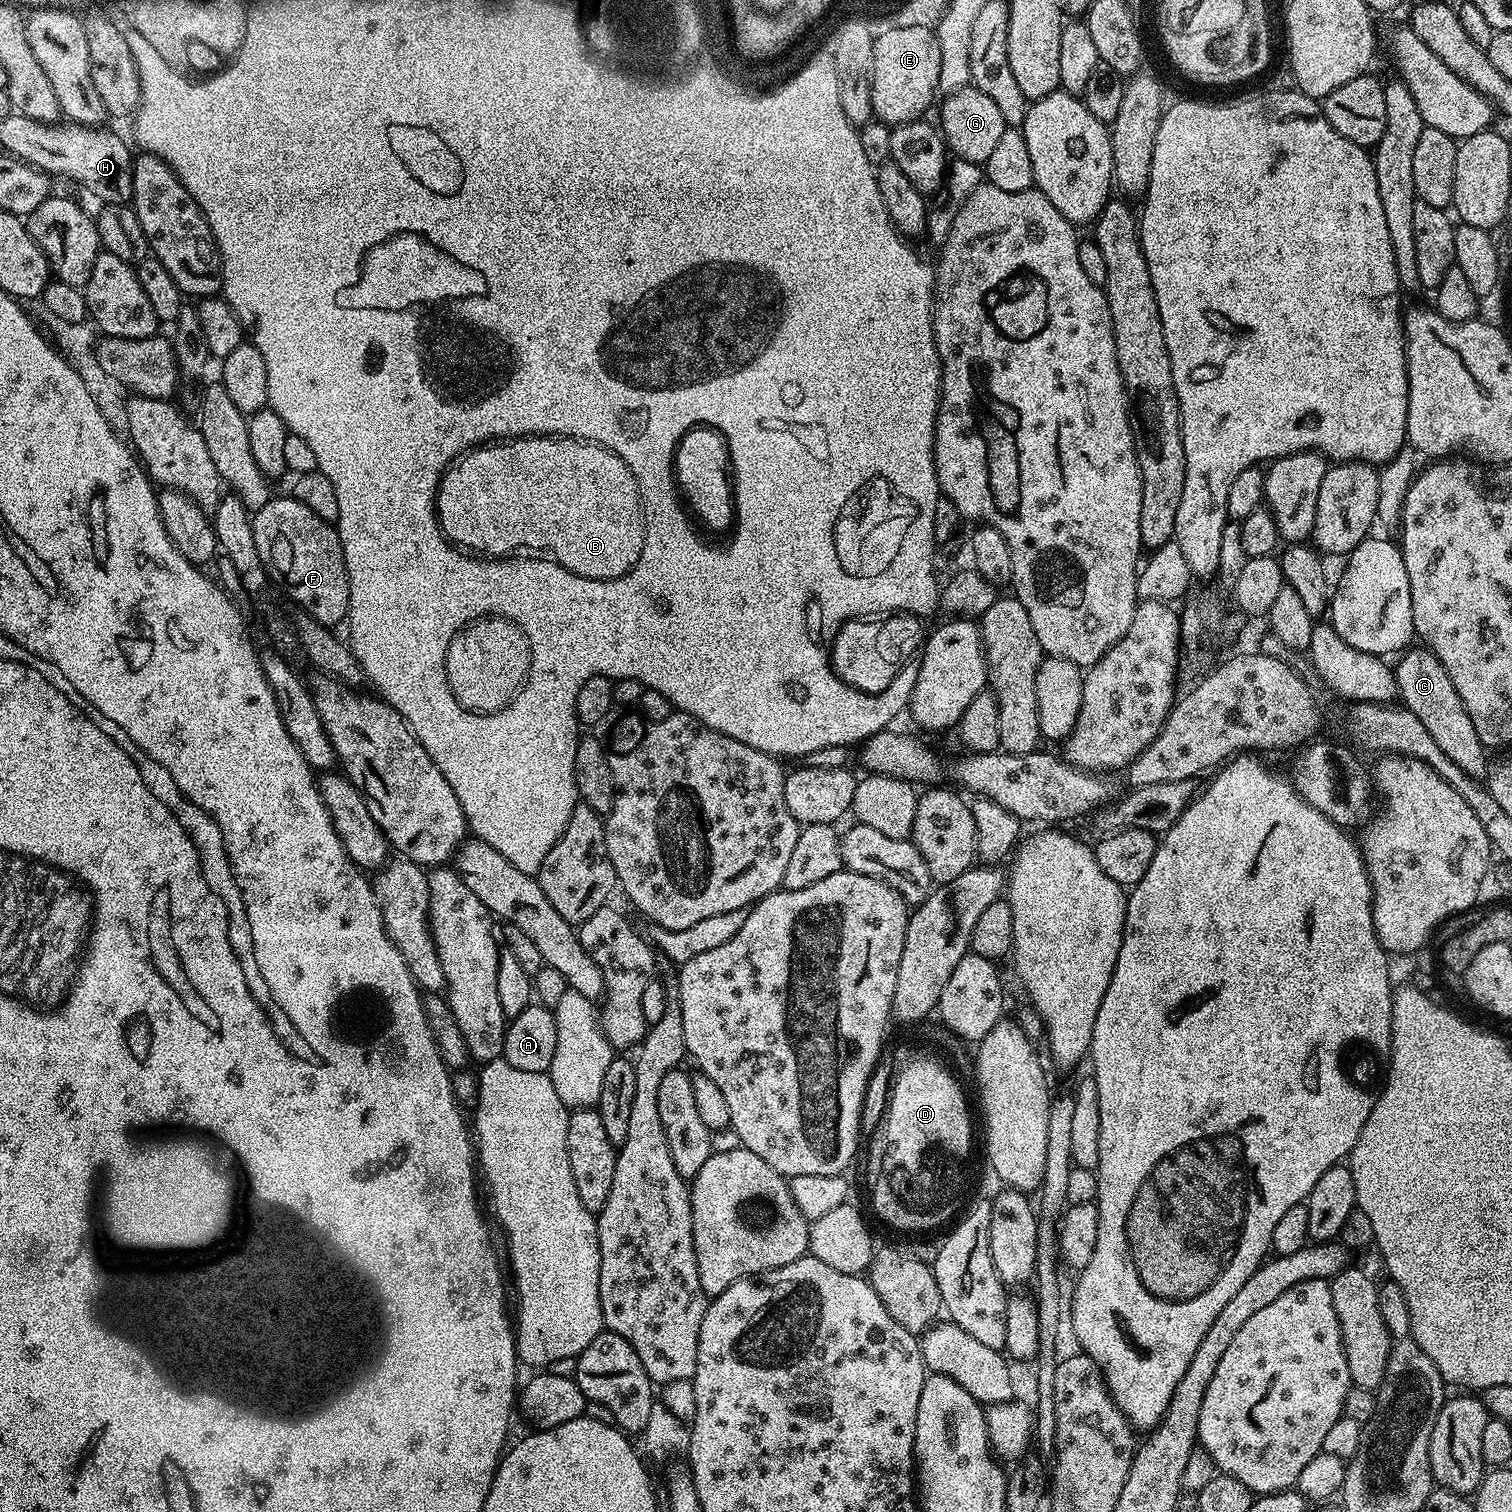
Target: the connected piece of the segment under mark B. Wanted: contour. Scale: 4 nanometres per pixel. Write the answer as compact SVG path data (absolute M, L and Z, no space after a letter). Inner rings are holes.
M543 434L504 438L499 442L489 442L465 452L440 477L440 487L436 490L436 519L439 520L440 528L449 541L461 550L479 554L484 558L508 558L521 550L526 550L522 548L541 548L544 551L541 553L551 554L557 564L587 580L616 580L619 576L626 575L638 562L644 549L646 513L644 504L640 501L640 484L634 478L630 466L626 466L626 462L617 452L611 452L609 448L604 448L598 443L575 438L561 438Z

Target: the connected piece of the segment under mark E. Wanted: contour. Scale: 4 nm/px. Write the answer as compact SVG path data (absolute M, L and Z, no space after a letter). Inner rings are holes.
M890 26L880 33L874 54L874 82L872 83L872 110L881 124L895 126L919 120L938 96L942 50L931 27Z

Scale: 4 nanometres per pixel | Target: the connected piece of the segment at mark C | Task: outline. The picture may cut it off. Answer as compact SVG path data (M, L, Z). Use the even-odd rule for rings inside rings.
M1409 647L1401 655L1405 656L1394 664L1399 703L1421 720L1422 726L1426 726L1426 731L1434 737L1434 742L1438 742L1438 747L1450 758L1450 762L1466 770L1466 774L1487 777L1489 753L1478 738L1478 730L1474 730L1474 722L1470 722L1470 714L1466 714L1466 706L1462 706L1462 698L1458 698L1458 690L1454 690L1454 682L1450 682L1450 674L1446 674L1446 666L1438 662L1431 648L1416 647Z

